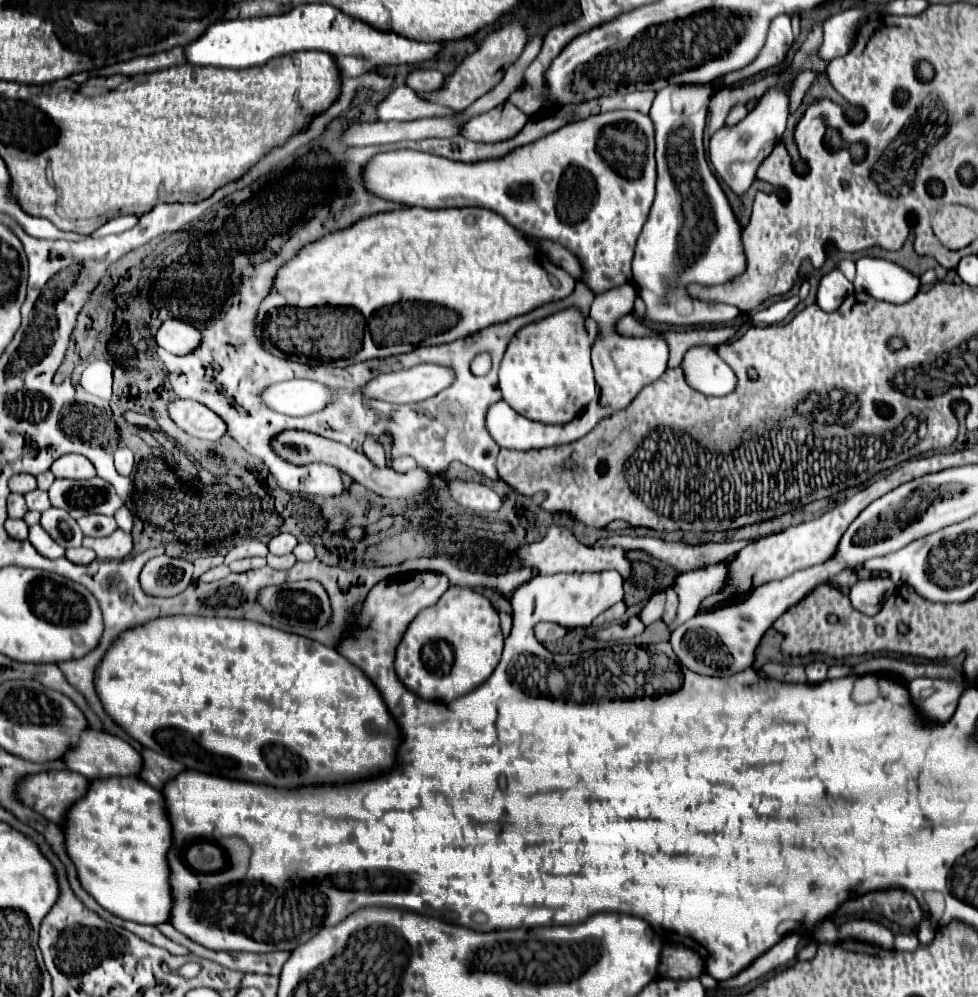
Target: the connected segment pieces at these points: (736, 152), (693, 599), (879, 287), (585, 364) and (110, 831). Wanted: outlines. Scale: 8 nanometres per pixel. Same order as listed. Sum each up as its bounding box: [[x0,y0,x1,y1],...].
[[709,78,795,194],[669,562,727,630],[853,258,919,304],[499,306,597,426],[61,778,171,924]]

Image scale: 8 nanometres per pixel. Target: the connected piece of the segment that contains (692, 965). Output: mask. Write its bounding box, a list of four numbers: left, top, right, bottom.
[659,944,705,980]

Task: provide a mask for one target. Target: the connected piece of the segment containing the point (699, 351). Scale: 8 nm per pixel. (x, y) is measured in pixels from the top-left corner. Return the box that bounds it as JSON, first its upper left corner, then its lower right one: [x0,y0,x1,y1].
[681,346,735,396]

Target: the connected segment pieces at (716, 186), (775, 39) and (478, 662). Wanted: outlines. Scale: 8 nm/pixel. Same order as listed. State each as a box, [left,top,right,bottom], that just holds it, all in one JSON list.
[[633,84,747,324],[729,14,793,84],[395,586,503,702]]

